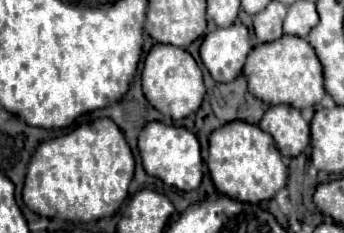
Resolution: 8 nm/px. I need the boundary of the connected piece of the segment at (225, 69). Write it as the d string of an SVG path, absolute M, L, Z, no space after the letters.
M236 22L228 28L216 28L206 34L200 46L200 58L216 82L228 84L242 74L250 48L248 28L242 22Z

